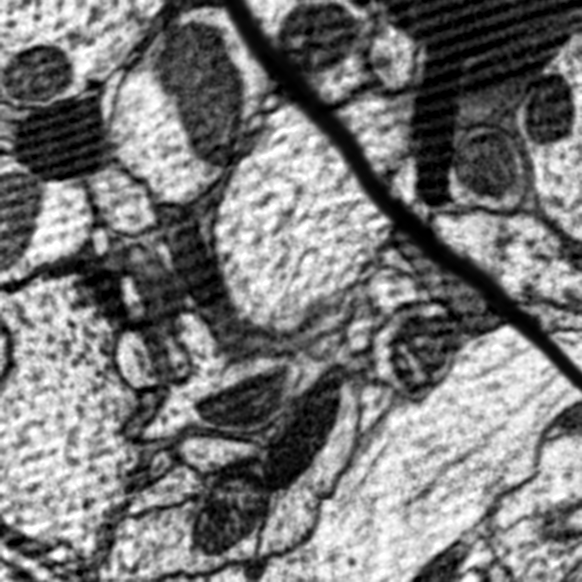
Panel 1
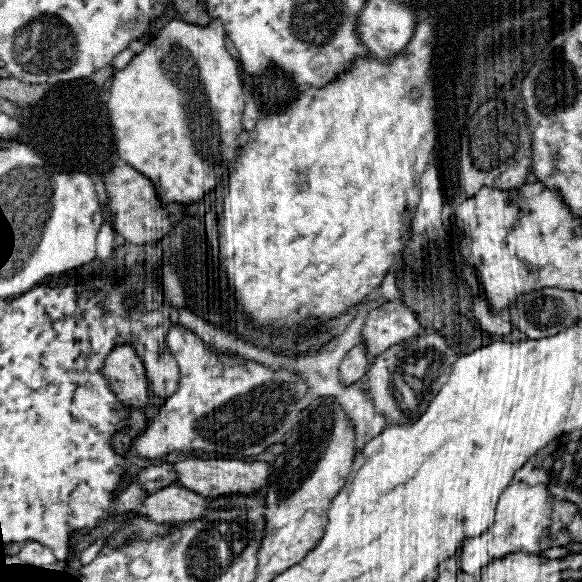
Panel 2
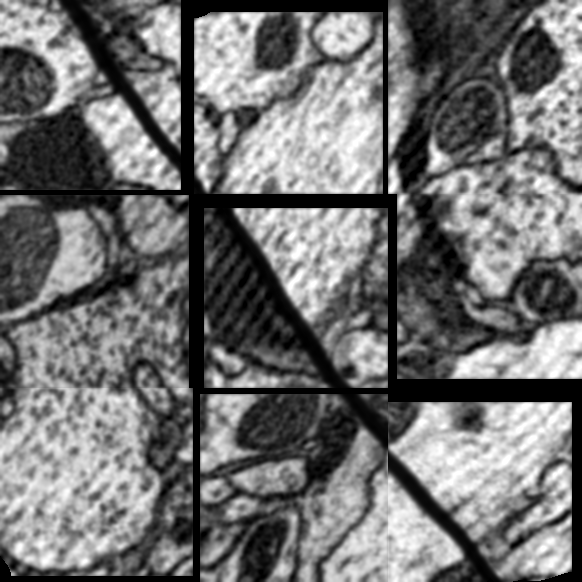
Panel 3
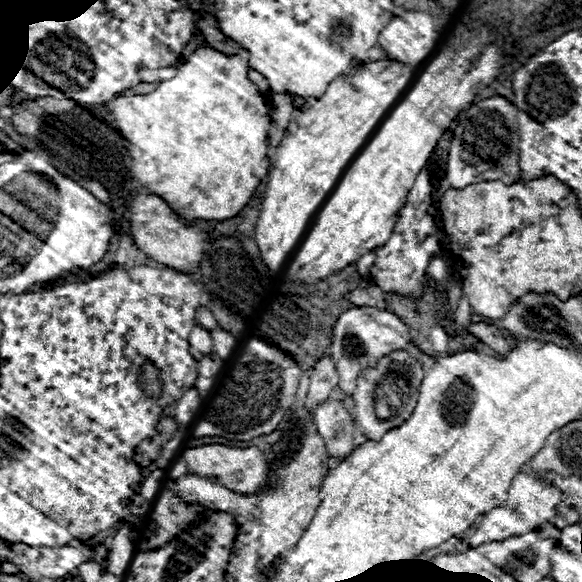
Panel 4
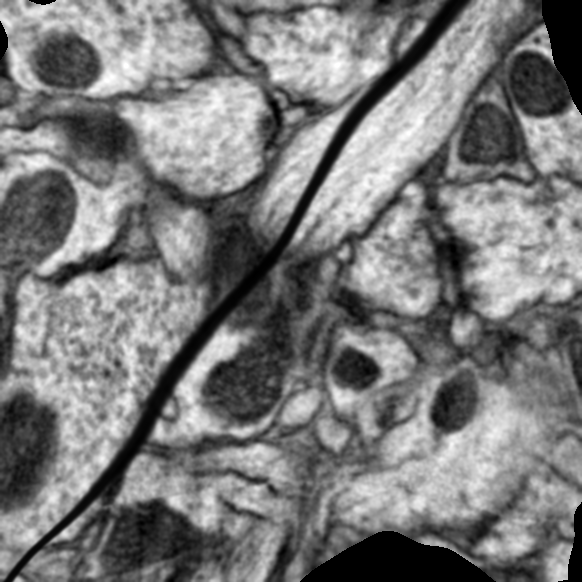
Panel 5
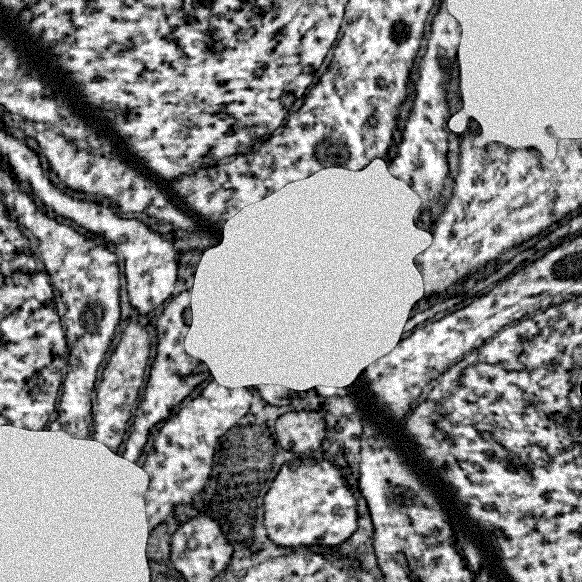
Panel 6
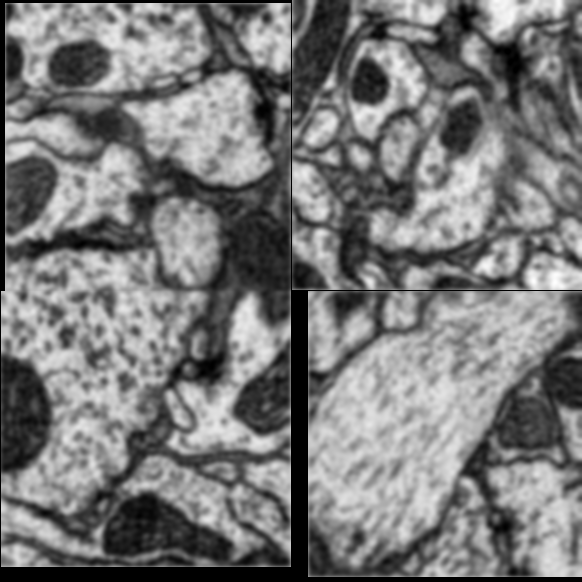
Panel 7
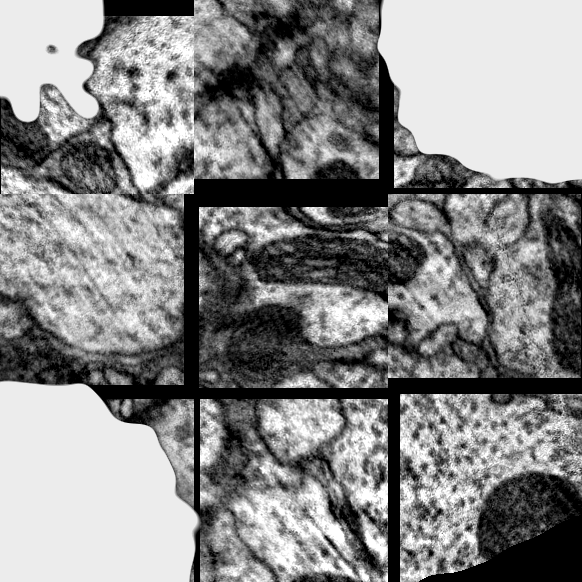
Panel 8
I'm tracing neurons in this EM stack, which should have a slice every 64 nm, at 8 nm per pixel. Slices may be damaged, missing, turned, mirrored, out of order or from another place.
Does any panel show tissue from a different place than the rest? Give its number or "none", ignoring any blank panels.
6

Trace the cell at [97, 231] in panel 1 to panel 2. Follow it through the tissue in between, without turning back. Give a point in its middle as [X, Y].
[105, 238]

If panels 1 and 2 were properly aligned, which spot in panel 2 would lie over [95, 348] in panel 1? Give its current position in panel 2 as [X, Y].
[81, 358]

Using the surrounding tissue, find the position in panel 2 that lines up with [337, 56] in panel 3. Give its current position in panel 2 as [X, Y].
[371, 46]

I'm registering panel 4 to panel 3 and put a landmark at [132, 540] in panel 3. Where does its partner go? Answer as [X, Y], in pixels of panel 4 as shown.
[101, 528]

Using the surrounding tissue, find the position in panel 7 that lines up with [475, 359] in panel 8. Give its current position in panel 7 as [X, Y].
[155, 434]

